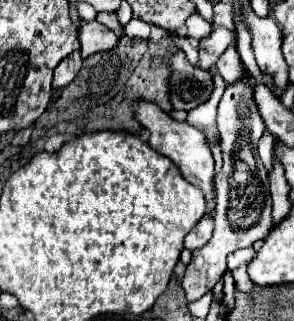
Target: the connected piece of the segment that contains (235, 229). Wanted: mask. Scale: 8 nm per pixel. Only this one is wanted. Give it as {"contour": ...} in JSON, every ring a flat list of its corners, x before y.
{"contour":[[238,19,234,21,236,21,236,49,240,53,246,73,250,75,250,83,238,83,226,89,218,105,218,131,222,135,224,165,220,173,216,175,214,233,208,245,192,251,192,261,188,263,184,279,182,279,182,289,188,301,200,299,208,289,216,285,216,281,226,271,228,253,240,247,252,247,254,243,262,241,272,229,272,201,270,201,270,189,266,185,268,173,256,151,258,141,266,127,252,99,252,85,260,83,260,69,256,65,256,59,250,47,250,33]]}

